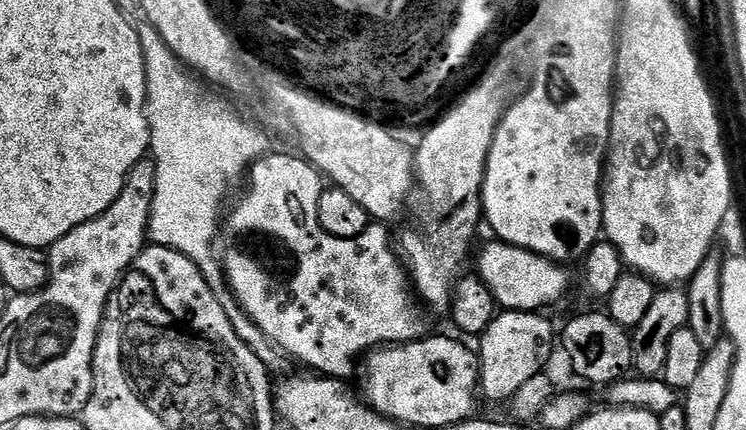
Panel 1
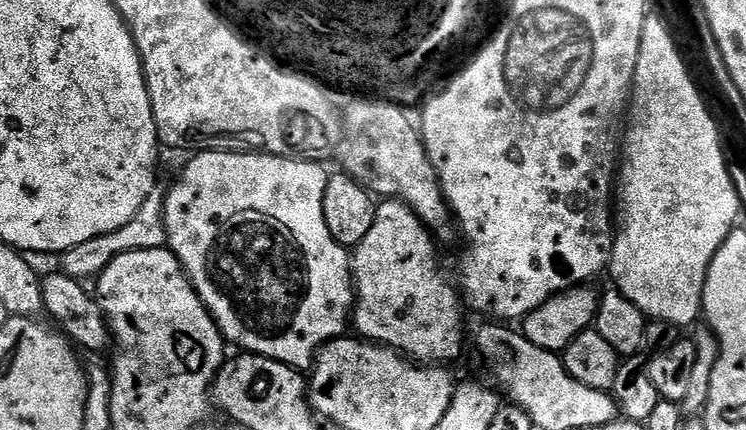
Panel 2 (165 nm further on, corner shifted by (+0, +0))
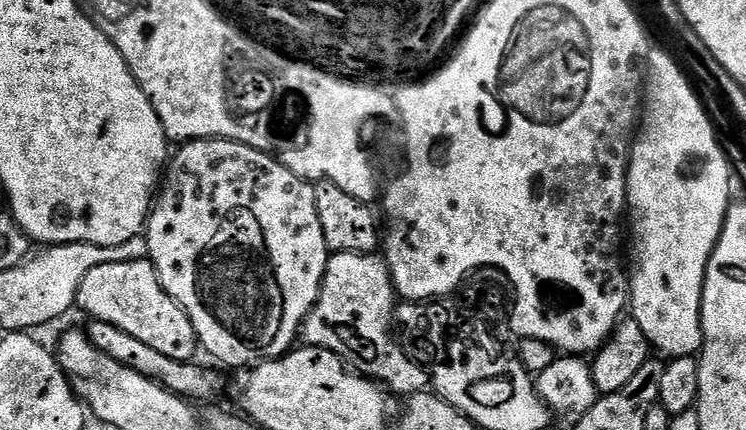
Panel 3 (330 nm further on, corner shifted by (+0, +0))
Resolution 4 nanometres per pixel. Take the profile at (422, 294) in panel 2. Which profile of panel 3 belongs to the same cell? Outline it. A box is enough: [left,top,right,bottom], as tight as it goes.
[303,252,430,398]

